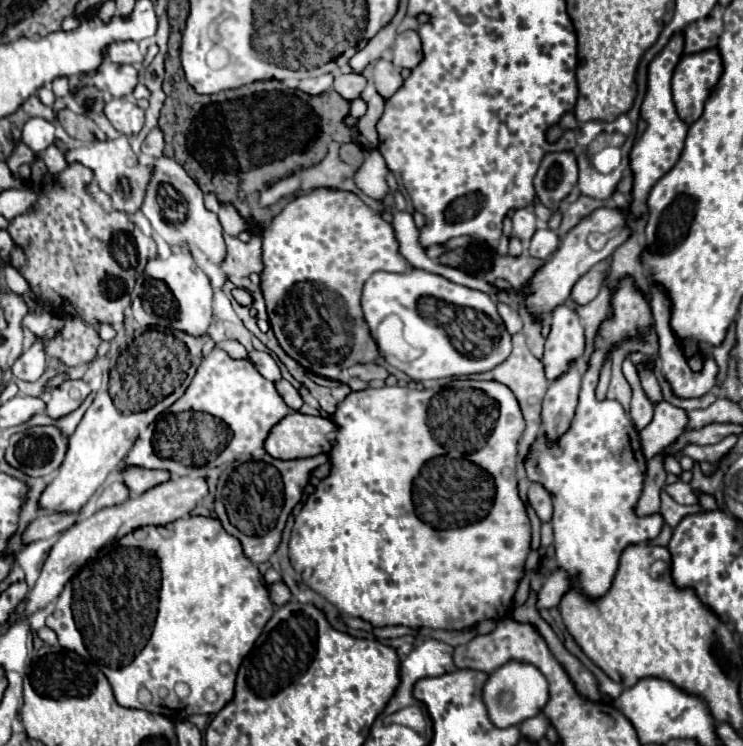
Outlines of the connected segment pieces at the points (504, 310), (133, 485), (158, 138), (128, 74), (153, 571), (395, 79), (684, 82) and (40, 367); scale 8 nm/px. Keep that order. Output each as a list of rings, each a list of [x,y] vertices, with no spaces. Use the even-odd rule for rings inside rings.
[[[497,302],[497,310],[499,310],[499,316],[501,316],[501,320],[503,320],[503,324],[505,324],[509,334],[521,332],[523,322],[521,322],[521,316],[519,316],[519,312],[515,308],[511,308],[505,302]]]
[[[121,466],[119,472],[121,472],[123,482],[129,488],[131,496],[139,496],[145,490],[169,480],[167,470],[145,470],[145,468],[139,468],[139,466]]]
[[[153,128],[147,138],[143,140],[143,146],[141,146],[141,152],[149,158],[159,158],[163,156],[163,132],[157,128]]]
[[[105,60],[99,66],[99,70],[95,74],[91,74],[89,78],[101,92],[121,98],[121,96],[127,96],[133,92],[133,88],[139,82],[139,72],[129,64],[115,64],[115,62]]]
[[[187,516],[187,518],[179,518],[171,524],[165,526],[145,526],[145,528],[137,528],[135,532],[127,534],[125,538],[121,538],[121,542],[115,542],[113,546],[101,550],[93,560],[89,560],[65,586],[65,590],[61,592],[61,596],[57,598],[55,610],[53,614],[47,616],[47,626],[57,634],[59,644],[67,650],[77,652],[79,656],[83,654],[91,654],[101,672],[107,676],[115,700],[125,706],[125,708],[145,708],[147,712],[155,712],[155,714],[163,714],[171,720],[185,720],[187,716],[193,714],[217,714],[231,698],[233,698],[233,688],[235,688],[235,674],[243,662],[243,658],[249,654],[249,650],[253,648],[255,640],[259,638],[259,634],[263,632],[267,620],[273,616],[275,606],[269,600],[269,590],[267,584],[263,580],[263,576],[259,574],[257,566],[253,562],[249,562],[249,558],[245,558],[241,542],[237,538],[233,538],[231,534],[227,534],[221,526],[221,522],[217,518],[203,518],[203,516]],[[221,664],[229,664],[231,672],[229,674],[221,674],[219,666]],[[177,682],[185,682],[191,688],[191,694],[181,700],[175,694],[175,684]],[[147,690],[151,694],[151,700],[143,706],[139,700],[139,692]]]
[[[379,60],[373,68],[373,78],[375,78],[375,88],[377,92],[383,96],[383,98],[389,98],[393,96],[401,84],[403,84],[403,78],[401,78],[401,70],[397,66],[393,66],[389,60]]]
[[[717,48],[685,54],[679,60],[673,74],[673,102],[681,120],[693,124],[703,114],[703,106],[719,82],[721,70],[723,62]]]
[[[37,338],[33,342],[33,346],[29,350],[25,350],[21,354],[21,358],[17,358],[17,362],[13,364],[13,376],[25,380],[25,382],[35,382],[43,376],[45,366],[47,366],[47,356],[43,352],[43,338]]]

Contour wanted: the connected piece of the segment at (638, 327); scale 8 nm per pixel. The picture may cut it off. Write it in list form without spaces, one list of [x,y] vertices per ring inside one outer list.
[[[625,278],[621,282],[619,290],[611,296],[611,306],[613,306],[613,316],[607,322],[603,322],[603,326],[599,330],[597,350],[591,356],[587,372],[583,374],[583,384],[581,384],[575,418],[573,418],[569,430],[557,440],[551,440],[541,432],[535,438],[531,450],[525,458],[527,478],[543,484],[547,488],[547,492],[553,498],[553,508],[555,508],[553,516],[551,516],[551,524],[553,524],[553,532],[555,532],[553,544],[555,544],[555,550],[557,550],[555,552],[555,564],[557,566],[551,570],[551,574],[543,582],[543,588],[537,592],[537,608],[549,610],[549,608],[557,606],[561,596],[573,584],[577,584],[577,588],[589,598],[603,596],[613,582],[621,552],[629,544],[641,544],[641,542],[653,540],[663,528],[663,516],[661,514],[649,514],[649,516],[637,516],[635,514],[635,506],[637,506],[639,496],[643,492],[647,460],[643,456],[643,450],[641,450],[641,444],[639,444],[639,434],[637,434],[631,418],[627,416],[627,412],[623,410],[623,406],[617,400],[601,400],[599,402],[595,396],[599,368],[601,368],[607,352],[611,350],[611,346],[615,342],[623,340],[625,336],[635,336],[635,334],[647,332],[647,328],[653,324],[651,308],[645,302],[643,294],[639,290],[635,290],[631,278]]]

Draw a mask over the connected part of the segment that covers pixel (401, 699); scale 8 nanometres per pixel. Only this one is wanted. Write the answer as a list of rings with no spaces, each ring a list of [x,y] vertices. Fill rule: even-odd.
[[[425,640],[421,646],[413,648],[401,660],[399,688],[397,688],[395,696],[389,700],[381,718],[401,710],[405,704],[417,704],[417,700],[413,696],[413,684],[419,678],[441,676],[441,674],[447,674],[447,672],[453,672],[453,670],[455,670],[453,648],[445,642]]]

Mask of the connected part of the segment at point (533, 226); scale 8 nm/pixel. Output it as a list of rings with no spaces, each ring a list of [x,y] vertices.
[[[521,208],[521,210],[515,210],[513,216],[511,216],[511,222],[513,222],[513,234],[517,238],[521,238],[523,242],[531,240],[531,236],[535,234],[537,230],[537,218],[531,210],[527,208]]]

